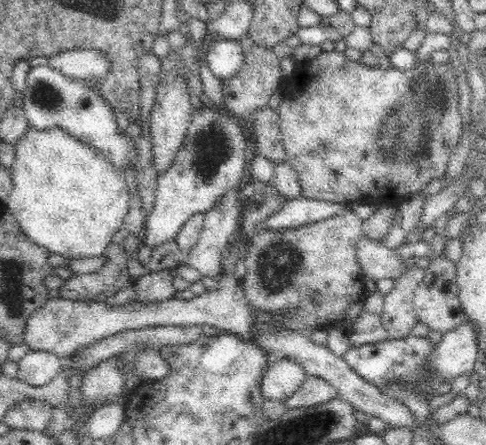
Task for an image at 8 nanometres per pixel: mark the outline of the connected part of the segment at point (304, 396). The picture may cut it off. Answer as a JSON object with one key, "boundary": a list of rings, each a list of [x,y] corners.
{"boundary":[[[310,376],[293,396],[283,401],[283,404],[288,411],[307,409],[324,404],[336,397],[336,390],[326,380]]]}

